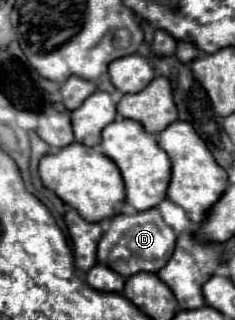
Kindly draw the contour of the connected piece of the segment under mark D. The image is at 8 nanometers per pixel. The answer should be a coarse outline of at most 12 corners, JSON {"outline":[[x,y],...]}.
{"outline":[[157,207],[117,215],[97,249],[101,265],[131,277],[157,273],[175,233]]}

